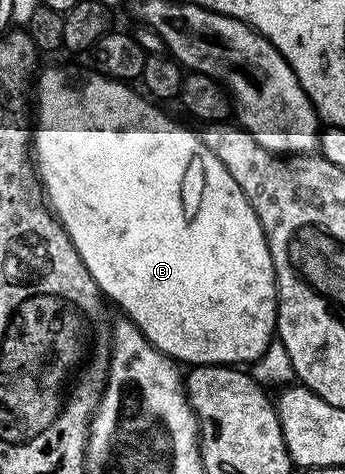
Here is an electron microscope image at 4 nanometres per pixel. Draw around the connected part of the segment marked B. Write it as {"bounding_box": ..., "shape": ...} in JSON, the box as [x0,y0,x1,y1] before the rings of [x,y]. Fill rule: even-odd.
{"bounding_box":[31,67,277,365],"shape":[[[44,67],[40,69],[39,75],[35,80],[35,127],[31,132],[31,155],[33,157],[35,171],[37,173],[41,190],[45,193],[48,207],[51,209],[53,215],[60,220],[62,226],[67,230],[67,234],[71,238],[75,250],[79,250],[79,258],[83,258],[83,266],[87,266],[87,270],[91,274],[93,281],[97,284],[97,288],[102,296],[105,297],[106,301],[113,303],[114,300],[114,302],[125,311],[122,313],[124,313],[128,320],[130,320],[130,322],[133,323],[133,325],[135,325],[138,330],[144,334],[144,336],[146,336],[148,340],[150,340],[150,342],[161,351],[161,353],[164,354],[164,356],[169,356],[171,359],[180,362],[182,365],[252,365],[253,361],[258,360],[258,358],[267,350],[267,346],[274,343],[275,340],[275,333],[277,331],[277,279],[275,278],[275,266],[271,262],[271,250],[267,246],[265,231],[259,222],[259,218],[255,214],[255,210],[251,206],[251,202],[247,202],[243,190],[239,190],[239,182],[235,182],[235,178],[231,178],[231,174],[227,174],[227,166],[223,166],[223,162],[219,162],[219,158],[215,158],[215,154],[211,154],[211,150],[207,150],[207,146],[203,146],[200,135],[198,135],[196,131],[192,132],[191,129],[184,128],[181,124],[176,124],[171,117],[164,116],[164,114],[157,109],[160,107],[158,107],[152,99],[146,98],[140,91],[137,93],[136,90],[133,89],[136,87],[107,76],[102,76],[101,73],[96,70],[84,72],[81,68],[43,68]]]}

